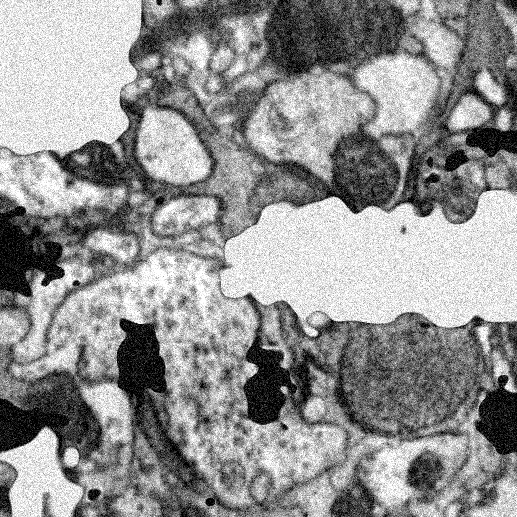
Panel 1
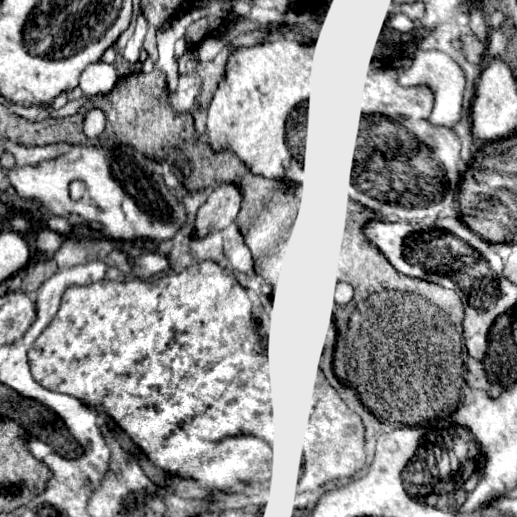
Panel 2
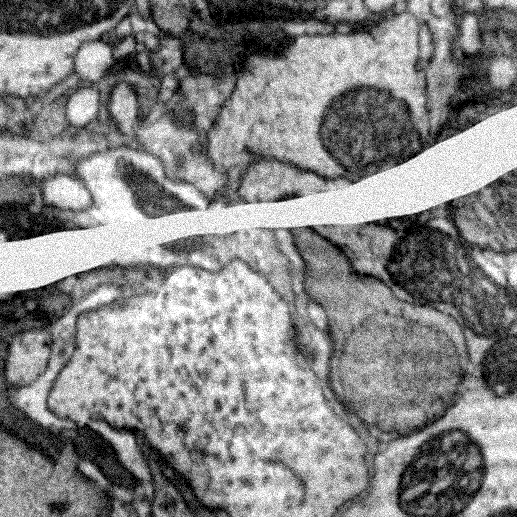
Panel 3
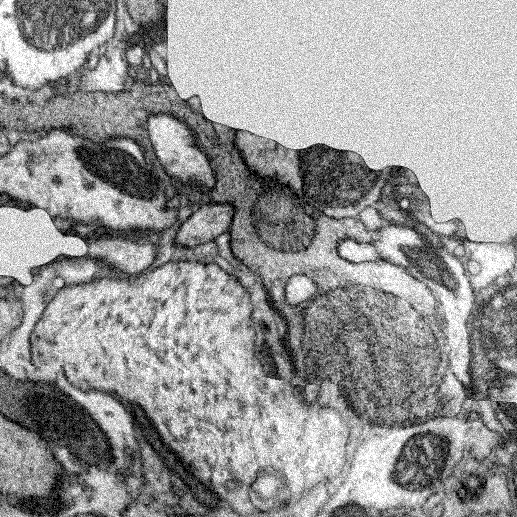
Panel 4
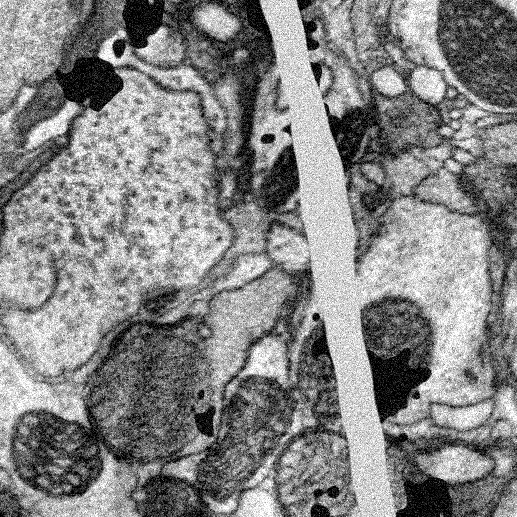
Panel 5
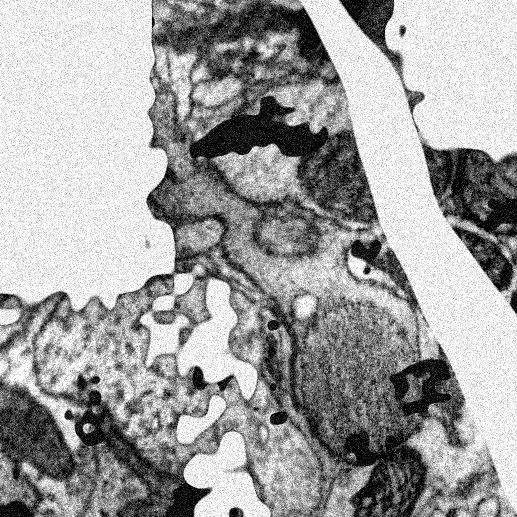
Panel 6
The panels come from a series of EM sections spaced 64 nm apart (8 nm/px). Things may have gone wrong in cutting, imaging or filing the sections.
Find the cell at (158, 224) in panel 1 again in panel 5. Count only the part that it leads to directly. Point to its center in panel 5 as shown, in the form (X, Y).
(287, 248)

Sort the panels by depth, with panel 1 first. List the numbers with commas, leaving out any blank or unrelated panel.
1, 4, 6, 2, 5, 3

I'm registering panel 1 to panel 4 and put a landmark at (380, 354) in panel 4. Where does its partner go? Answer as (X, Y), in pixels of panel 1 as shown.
(417, 365)

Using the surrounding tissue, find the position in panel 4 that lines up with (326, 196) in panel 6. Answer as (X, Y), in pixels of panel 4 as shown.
(309, 187)

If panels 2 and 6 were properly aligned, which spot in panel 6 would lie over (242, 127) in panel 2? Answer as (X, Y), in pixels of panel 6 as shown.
(243, 166)

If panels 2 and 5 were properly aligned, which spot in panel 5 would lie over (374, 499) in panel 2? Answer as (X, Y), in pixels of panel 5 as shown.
(9, 385)

